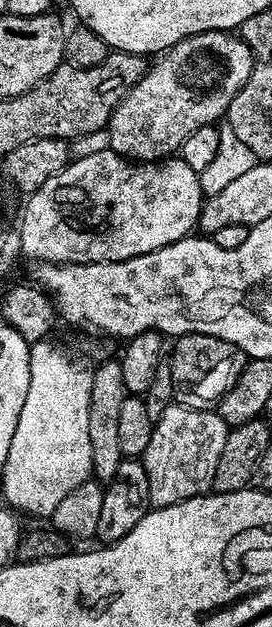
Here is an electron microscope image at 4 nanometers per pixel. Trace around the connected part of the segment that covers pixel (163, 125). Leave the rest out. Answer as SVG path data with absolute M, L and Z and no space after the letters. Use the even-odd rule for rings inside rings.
M233 32L193 34L164 51L130 88L109 118L109 147L130 161L160 161L180 151L196 129L226 117L234 96L253 71L253 50Z

